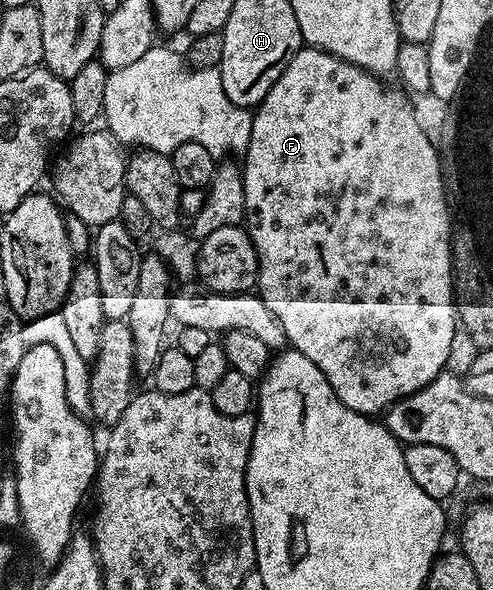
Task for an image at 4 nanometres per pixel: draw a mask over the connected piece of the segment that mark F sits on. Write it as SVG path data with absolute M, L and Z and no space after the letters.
M303 46L253 112L252 137L244 152L246 163L241 164L246 206L244 230L258 255L257 294L261 295L264 305L272 309L280 325L284 325L287 344L304 353L304 357L328 377L328 385L332 385L336 397L340 397L348 409L371 417L377 416L377 411L378 414L385 412L399 399L424 389L424 385L447 370L449 363L446 362L454 351L454 334L460 331L454 293L454 256L451 254L452 207L448 202L439 148L422 128L410 104L411 96L405 90L385 87L382 82L379 76L363 67L329 55L319 47Z

